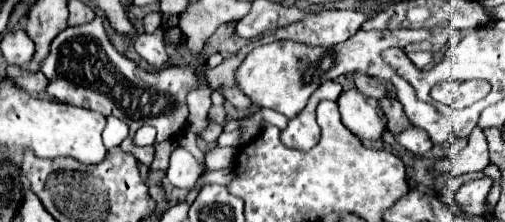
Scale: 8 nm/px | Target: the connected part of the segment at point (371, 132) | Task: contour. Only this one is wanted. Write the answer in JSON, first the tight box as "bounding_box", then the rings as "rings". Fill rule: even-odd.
{"bounding_box":[339,88,385,140],"rings":[[[357,88],[343,92],[339,102],[339,114],[345,124],[359,140],[379,140],[385,132],[385,114],[375,98],[363,96]]]}

